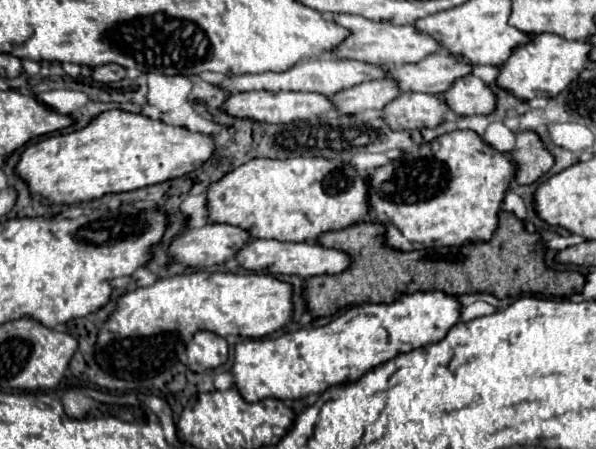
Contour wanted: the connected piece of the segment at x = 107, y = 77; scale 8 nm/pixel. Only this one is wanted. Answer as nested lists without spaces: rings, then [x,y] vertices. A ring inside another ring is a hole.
[[[105,64],[93,68],[93,80],[95,82],[115,82],[125,76],[125,68],[119,64]]]

